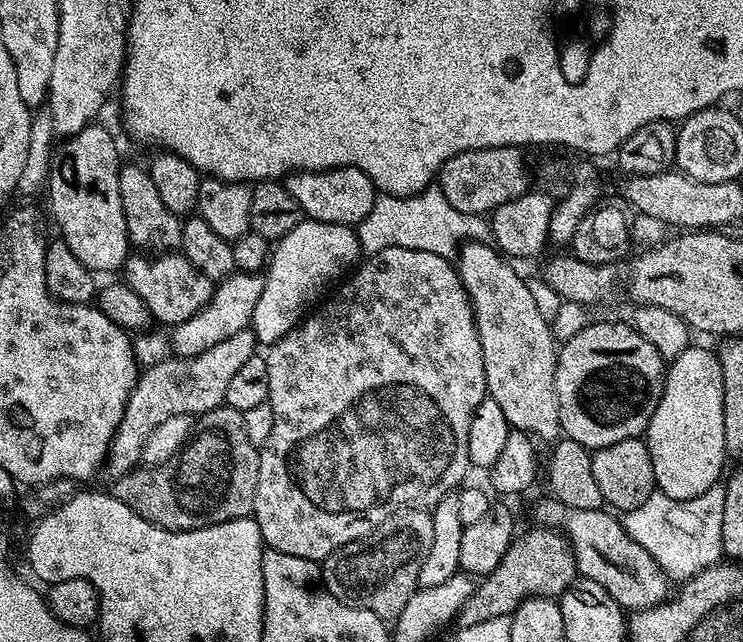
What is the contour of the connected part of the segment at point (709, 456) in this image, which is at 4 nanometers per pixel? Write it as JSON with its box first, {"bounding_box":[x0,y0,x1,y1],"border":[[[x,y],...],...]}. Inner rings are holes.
{"bounding_box":[646,346,726,500],"border":[[[689,346],[676,360],[667,365],[664,389],[658,406],[646,429],[646,443],[650,450],[650,462],[654,462],[654,478],[659,492],[666,498],[689,500],[706,494],[706,490],[721,483],[720,471],[724,468],[726,453],[722,434],[722,368],[720,357],[708,348]]]}

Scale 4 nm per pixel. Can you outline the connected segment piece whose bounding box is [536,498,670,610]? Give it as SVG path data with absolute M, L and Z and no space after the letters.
M555 498L547 499L540 500L536 504L536 516L540 519L537 521L541 525L563 533L568 543L572 545L576 568L583 579L598 582L598 586L602 586L602 590L606 590L606 594L610 594L610 598L614 598L614 602L618 602L620 607L625 610L655 608L656 605L663 604L665 600L669 599L670 581L668 576L660 569L658 562L654 562L654 558L650 558L650 554L646 554L646 550L642 550L642 546L638 546L638 542L634 542L634 538L630 538L630 534L626 534L623 523L611 511L604 508L574 510L562 502L558 502Z

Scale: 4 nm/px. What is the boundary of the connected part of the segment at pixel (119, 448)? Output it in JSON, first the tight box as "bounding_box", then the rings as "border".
{"bounding_box":[106,327,257,478],"border":[[[247,327],[238,330],[234,338],[226,338],[223,342],[218,342],[218,346],[210,346],[210,350],[202,350],[202,354],[169,358],[147,365],[136,377],[136,385],[132,387],[132,393],[126,402],[122,422],[118,422],[118,430],[108,447],[106,472],[108,468],[109,477],[115,478],[131,472],[141,463],[142,446],[146,446],[146,438],[150,438],[154,426],[166,422],[166,418],[200,418],[205,412],[221,407],[235,372],[257,352],[257,338],[251,327]]]}

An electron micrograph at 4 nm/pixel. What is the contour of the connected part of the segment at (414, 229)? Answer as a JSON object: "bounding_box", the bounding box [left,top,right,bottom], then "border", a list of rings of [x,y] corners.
{"bounding_box":[355,186,493,260],"border":[[[429,186],[417,196],[377,195],[370,214],[366,214],[355,231],[360,240],[361,253],[364,254],[381,252],[387,248],[409,248],[426,250],[452,260],[459,253],[461,244],[493,243],[491,223],[484,216],[462,214],[462,210],[454,210],[438,186]]]}

